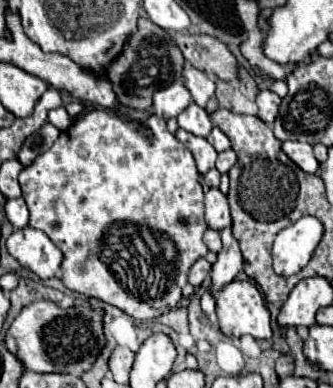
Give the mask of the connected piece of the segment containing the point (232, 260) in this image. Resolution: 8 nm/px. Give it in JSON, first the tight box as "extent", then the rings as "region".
{"extent":[210,227,242,295],"region":[[[230,227],[222,229],[220,235],[222,235],[224,247],[218,253],[216,263],[212,265],[212,287],[210,287],[212,295],[216,295],[222,287],[232,283],[236,275],[242,271],[242,253],[240,253],[238,241],[232,237]]]}

